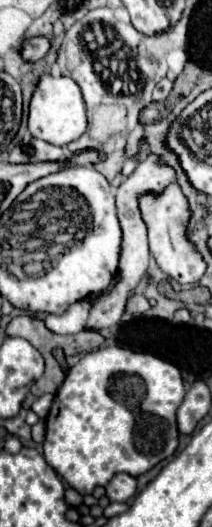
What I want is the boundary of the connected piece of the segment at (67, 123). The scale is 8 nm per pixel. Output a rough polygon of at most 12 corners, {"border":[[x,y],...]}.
{"border":[[42,74],[30,100],[32,140],[66,146],[86,130],[80,86]]}

